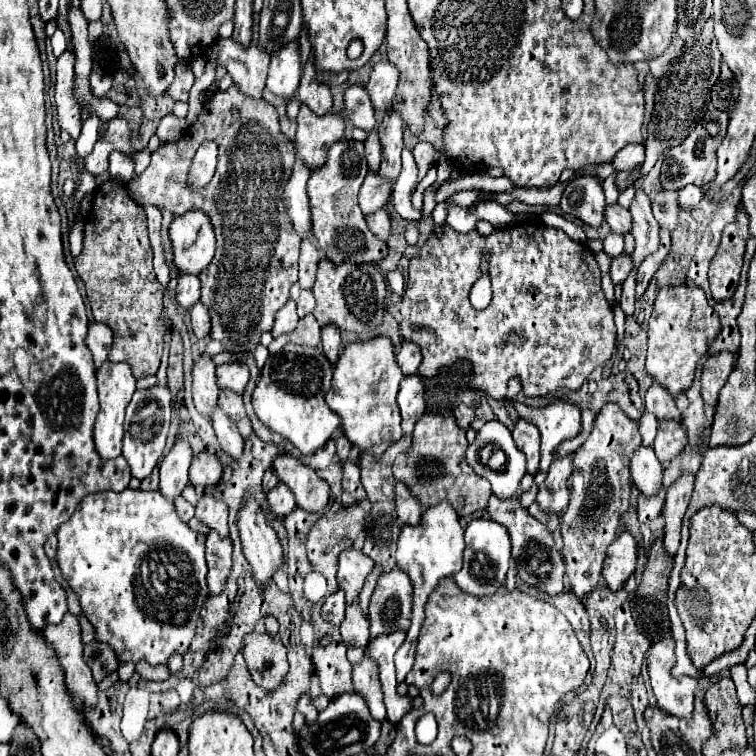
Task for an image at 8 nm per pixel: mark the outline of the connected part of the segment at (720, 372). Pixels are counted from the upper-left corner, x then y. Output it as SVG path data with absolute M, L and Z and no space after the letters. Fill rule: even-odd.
M718 352L708 356L706 364L702 366L702 398L704 402L714 408L718 402L718 392L722 384L726 384L726 376L730 376L734 368L734 354L732 352Z

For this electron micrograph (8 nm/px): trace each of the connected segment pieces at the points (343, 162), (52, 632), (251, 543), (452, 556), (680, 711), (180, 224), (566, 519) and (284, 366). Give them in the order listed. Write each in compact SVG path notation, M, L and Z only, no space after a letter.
M342 138L330 148L328 160L320 168L312 170L308 180L314 238L318 240L320 248L328 248L336 256L334 260L338 264L342 262L378 264L388 254L387 243L378 240L366 228L364 214L358 208L358 190L366 174L368 174L368 166L364 158L364 144Z
M70 612L64 614L62 622L60 624L48 624L44 628L44 636L46 640L56 648L58 652L58 658L60 658L60 664L66 672L66 688L68 692L74 696L74 698L80 698L84 704L96 704L96 696L98 696L98 686L92 678L92 672L88 668L88 664L84 662L84 644L82 644L82 636L80 636L80 624L78 624L78 618Z
M254 498L244 500L236 516L236 526L242 540L242 552L252 566L256 582L260 586L268 584L274 578L276 568L284 562L284 558L278 536Z
M440 502L432 508L428 508L418 526L404 526L400 530L398 548L396 548L396 562L410 576L410 580L414 584L414 608L412 608L412 624L408 628L406 640L394 656L396 680L398 682L402 682L412 668L414 648L416 648L418 632L420 632L420 626L422 626L422 620L424 620L426 600L442 578L452 576L452 572L458 572L458 568L462 568L462 554L464 554L464 530L460 526L456 510L446 502Z
M670 634L660 636L650 646L646 662L658 706L664 712L672 712L678 718L690 720L694 710L696 678L670 674L670 668L674 664L674 638Z
M188 210L176 216L170 226L174 262L180 272L200 274L210 264L216 248L216 234L210 218L202 210Z
M606 404L594 422L588 442L574 454L574 470L570 478L570 504L560 516L560 532L564 540L566 576L574 594L584 600L584 594L598 586L602 562L610 540L620 530L620 518L628 510L630 498L630 456L640 446L638 424L630 420L616 404Z
M286 344L280 352L268 356L252 394L252 406L270 430L288 438L302 454L314 454L340 428L340 416L330 412L324 402L330 380L332 364L320 346Z

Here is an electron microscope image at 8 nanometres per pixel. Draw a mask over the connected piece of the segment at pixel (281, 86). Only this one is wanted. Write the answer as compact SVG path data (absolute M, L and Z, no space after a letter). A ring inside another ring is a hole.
M288 42L286 46L272 52L266 80L270 92L282 96L284 100L294 98L300 84L300 76L302 76L300 46L296 42Z

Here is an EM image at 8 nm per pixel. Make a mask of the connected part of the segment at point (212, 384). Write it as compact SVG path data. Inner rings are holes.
M200 354L192 368L192 394L196 410L204 416L210 416L210 412L218 406L218 386L216 386L216 374L214 374L214 360L206 354Z

